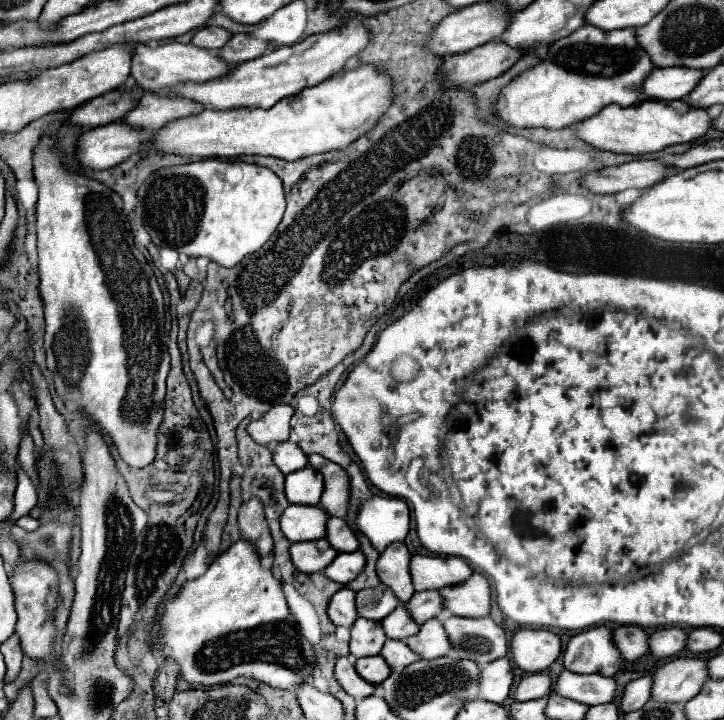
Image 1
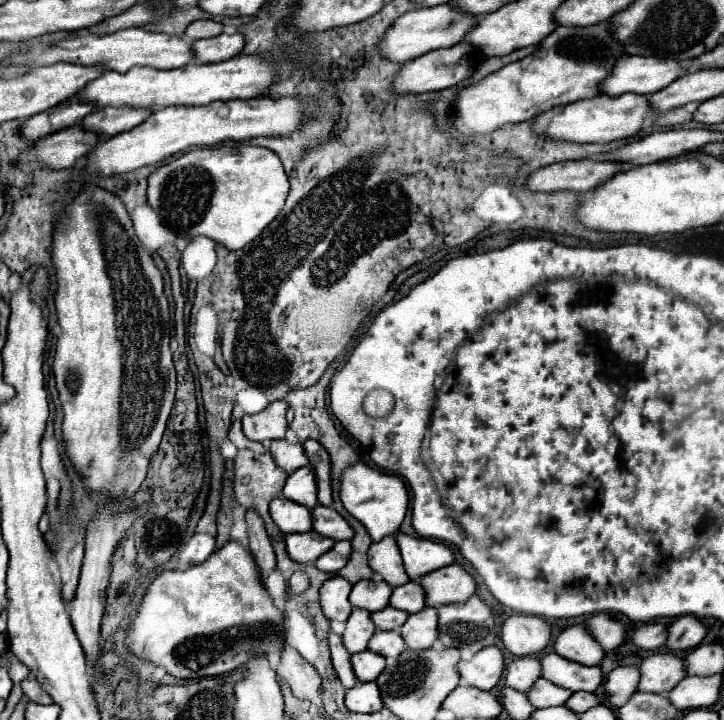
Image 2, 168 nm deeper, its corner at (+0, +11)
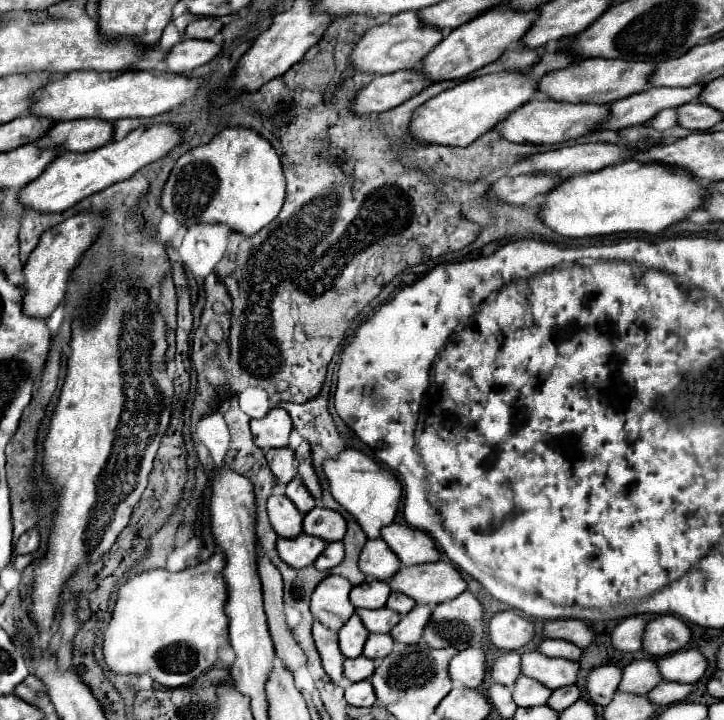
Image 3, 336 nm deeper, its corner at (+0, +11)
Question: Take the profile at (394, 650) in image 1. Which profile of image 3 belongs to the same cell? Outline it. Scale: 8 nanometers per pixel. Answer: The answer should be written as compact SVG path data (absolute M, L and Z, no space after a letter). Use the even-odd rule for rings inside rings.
M369 635L365 641L365 647L363 647L363 655L377 661L377 659L387 657L387 653L391 653L393 645L395 645L395 641L389 635Z

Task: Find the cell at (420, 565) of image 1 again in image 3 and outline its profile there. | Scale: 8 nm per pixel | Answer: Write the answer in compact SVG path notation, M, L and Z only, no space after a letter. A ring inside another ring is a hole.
M391 523L381 529L381 537L399 557L399 561L403 561L403 565L421 565L439 559L439 551L435 549L433 539L419 529Z

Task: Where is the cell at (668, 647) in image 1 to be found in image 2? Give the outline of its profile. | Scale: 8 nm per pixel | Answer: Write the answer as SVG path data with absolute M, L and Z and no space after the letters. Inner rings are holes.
M643 623L631 631L633 643L641 649L659 649L667 643L667 625L663 623Z

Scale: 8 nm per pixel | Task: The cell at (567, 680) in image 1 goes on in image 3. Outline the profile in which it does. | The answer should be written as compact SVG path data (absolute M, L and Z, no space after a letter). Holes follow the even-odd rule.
M537 651L521 655L521 673L543 683L549 689L573 685L577 681L579 663L569 659L551 659Z

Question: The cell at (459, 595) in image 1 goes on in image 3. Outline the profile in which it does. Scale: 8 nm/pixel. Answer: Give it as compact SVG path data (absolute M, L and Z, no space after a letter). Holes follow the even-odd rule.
M445 561L411 567L403 565L387 583L393 591L425 605L439 605L441 601L449 601L467 589L459 571Z

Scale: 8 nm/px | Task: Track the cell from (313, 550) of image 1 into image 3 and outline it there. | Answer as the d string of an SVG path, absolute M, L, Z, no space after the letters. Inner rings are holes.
M301 533L295 539L277 539L277 553L279 557L293 569L303 569L315 563L315 559L325 549L325 541L319 541L319 537L311 537Z

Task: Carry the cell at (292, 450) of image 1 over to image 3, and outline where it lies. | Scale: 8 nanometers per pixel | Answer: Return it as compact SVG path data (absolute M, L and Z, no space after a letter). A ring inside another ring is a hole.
M291 447L267 451L267 465L277 479L277 485L287 485L295 477L295 453Z

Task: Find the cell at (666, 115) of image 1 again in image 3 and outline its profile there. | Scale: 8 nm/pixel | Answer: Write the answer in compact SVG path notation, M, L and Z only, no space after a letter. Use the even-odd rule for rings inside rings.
M533 99L519 109L511 111L501 123L497 123L497 129L501 137L513 143L533 143L533 145L557 145L569 139L577 139L593 127L597 127L605 117L609 109L605 105L567 105L557 101L545 101L545 99Z

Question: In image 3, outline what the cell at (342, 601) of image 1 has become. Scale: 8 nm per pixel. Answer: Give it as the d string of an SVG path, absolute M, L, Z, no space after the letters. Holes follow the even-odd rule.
M339 575L325 577L311 595L311 613L327 629L337 631L345 621L355 613L355 607L349 601L351 583Z

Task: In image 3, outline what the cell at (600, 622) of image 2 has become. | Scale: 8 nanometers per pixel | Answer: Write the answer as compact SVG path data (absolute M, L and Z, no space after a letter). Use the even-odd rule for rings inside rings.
M555 619L543 625L543 637L547 639L565 639L585 649L593 641L593 631L579 619Z

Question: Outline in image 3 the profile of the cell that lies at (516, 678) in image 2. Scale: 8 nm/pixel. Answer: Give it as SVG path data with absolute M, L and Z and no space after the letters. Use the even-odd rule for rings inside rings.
M509 651L509 653L499 655L493 661L489 675L491 675L491 679L495 683L501 683L501 685L511 687L515 683L515 677L519 677L519 653Z

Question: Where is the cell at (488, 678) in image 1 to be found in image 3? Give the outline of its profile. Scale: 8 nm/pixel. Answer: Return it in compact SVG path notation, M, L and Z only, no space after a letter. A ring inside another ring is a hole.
M469 647L459 651L449 661L449 677L455 685L461 687L479 687L485 677L485 653L483 649Z

